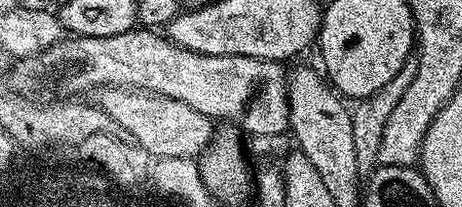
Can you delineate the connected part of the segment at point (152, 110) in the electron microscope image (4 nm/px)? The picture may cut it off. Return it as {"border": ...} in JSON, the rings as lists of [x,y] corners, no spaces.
{"border":[[[113,87],[103,89],[99,96],[99,107],[120,126],[131,132],[131,136],[148,154],[160,152],[164,158],[196,158],[208,149],[214,139],[213,121],[198,114],[198,110],[186,106],[186,102],[135,89]]]}

